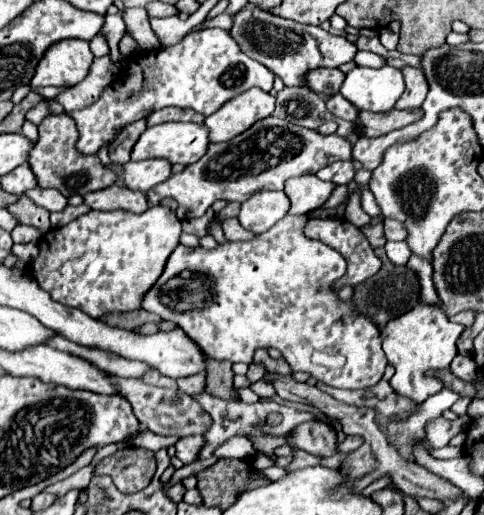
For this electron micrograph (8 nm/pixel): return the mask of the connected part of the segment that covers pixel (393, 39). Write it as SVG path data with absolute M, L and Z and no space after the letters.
M390 28L378 30L378 36L380 36L380 42L384 44L384 48L396 48L396 44L398 44L398 34L392 32Z

